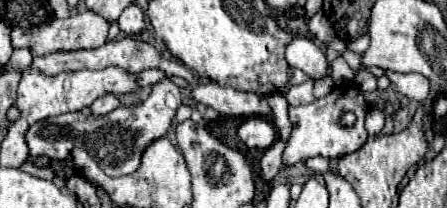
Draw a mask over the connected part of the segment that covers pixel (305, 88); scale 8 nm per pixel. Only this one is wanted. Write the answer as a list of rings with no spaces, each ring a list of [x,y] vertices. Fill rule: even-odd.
[[[309,80],[305,84],[299,84],[299,86],[291,86],[287,92],[285,92],[285,98],[289,100],[291,106],[301,106],[301,104],[311,104],[315,98],[313,98],[313,82],[315,80]]]

